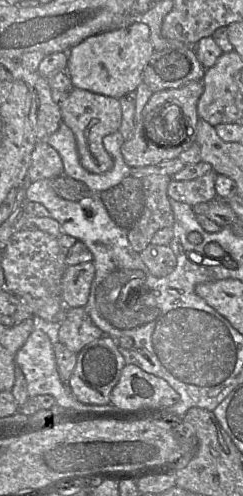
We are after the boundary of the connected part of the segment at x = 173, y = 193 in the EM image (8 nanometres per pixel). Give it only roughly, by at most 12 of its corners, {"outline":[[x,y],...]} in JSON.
{"outline":[[217,173],[171,180],[170,199],[191,206],[213,201]]}

